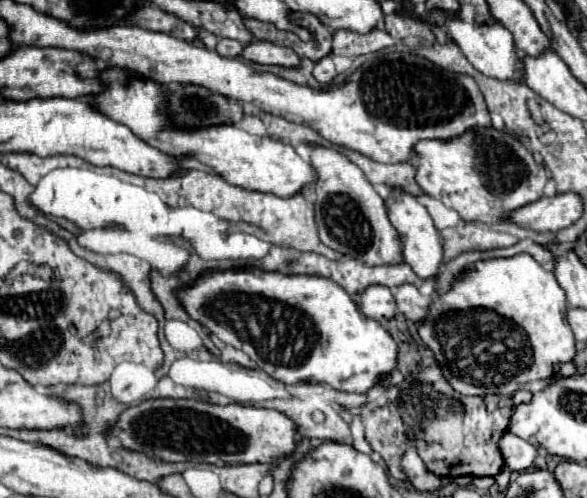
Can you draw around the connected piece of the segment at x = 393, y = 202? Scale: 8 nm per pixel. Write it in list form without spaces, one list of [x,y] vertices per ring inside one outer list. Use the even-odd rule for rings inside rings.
[[[399,187],[391,189],[385,203],[387,203],[389,221],[395,227],[395,231],[399,233],[401,243],[403,243],[403,259],[405,259],[405,263],[411,265],[411,269],[423,279],[435,277],[439,273],[439,269],[441,269],[443,247],[441,247],[439,233],[437,233],[437,229],[433,225],[431,215],[427,213],[427,209],[417,201],[415,195],[411,195],[411,193],[407,193],[405,189],[399,189]]]

